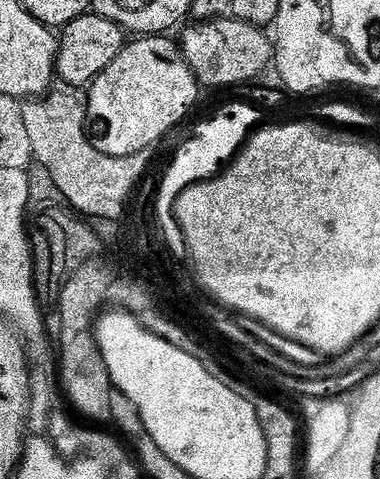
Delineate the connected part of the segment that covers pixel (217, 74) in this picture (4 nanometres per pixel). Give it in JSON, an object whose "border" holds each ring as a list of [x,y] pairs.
{"border":[[[231,16],[215,18],[213,22],[196,22],[184,34],[184,59],[204,88],[256,82],[274,62],[273,39],[264,34],[267,33],[261,27],[239,22]]]}

